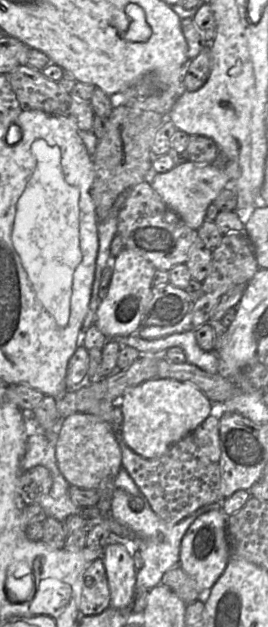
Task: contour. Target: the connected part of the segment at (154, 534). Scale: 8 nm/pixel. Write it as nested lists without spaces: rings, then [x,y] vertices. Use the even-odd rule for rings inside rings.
[[[121,468],[119,470],[113,482],[112,518],[130,530],[129,539],[133,542],[133,545],[129,547],[134,551],[138,550],[144,561],[142,568],[136,574],[136,592],[137,590],[151,590],[161,584],[162,577],[166,571],[180,565],[181,542],[190,525],[196,518],[206,512],[222,510],[221,502],[203,506],[177,524],[167,524],[153,511],[148,500],[125,469]],[[131,497],[138,497],[142,500],[143,508],[141,511],[134,511],[130,508]]]

